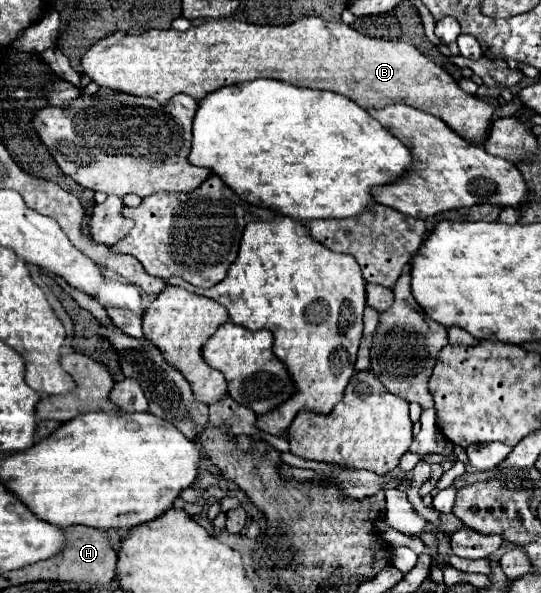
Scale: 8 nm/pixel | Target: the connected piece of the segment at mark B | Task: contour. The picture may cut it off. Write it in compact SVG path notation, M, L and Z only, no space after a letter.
M226 17L204 21L196 27L190 27L188 31L150 29L142 35L114 31L112 35L98 39L90 49L84 51L80 67L82 73L90 77L90 81L94 81L98 87L108 87L112 91L130 93L136 97L152 97L158 103L168 103L178 93L186 93L192 99L200 101L220 87L242 81L254 81L260 77L284 81L296 87L342 93L364 109L382 109L394 103L404 103L442 119L452 131L460 133L464 139L470 139L474 143L484 141L490 117L494 113L492 105L480 101L470 93L464 93L442 67L424 57L414 45L404 41L384 41L366 37L346 23L324 21L320 17L304 17L294 21L292 25L252 25L240 19Z

